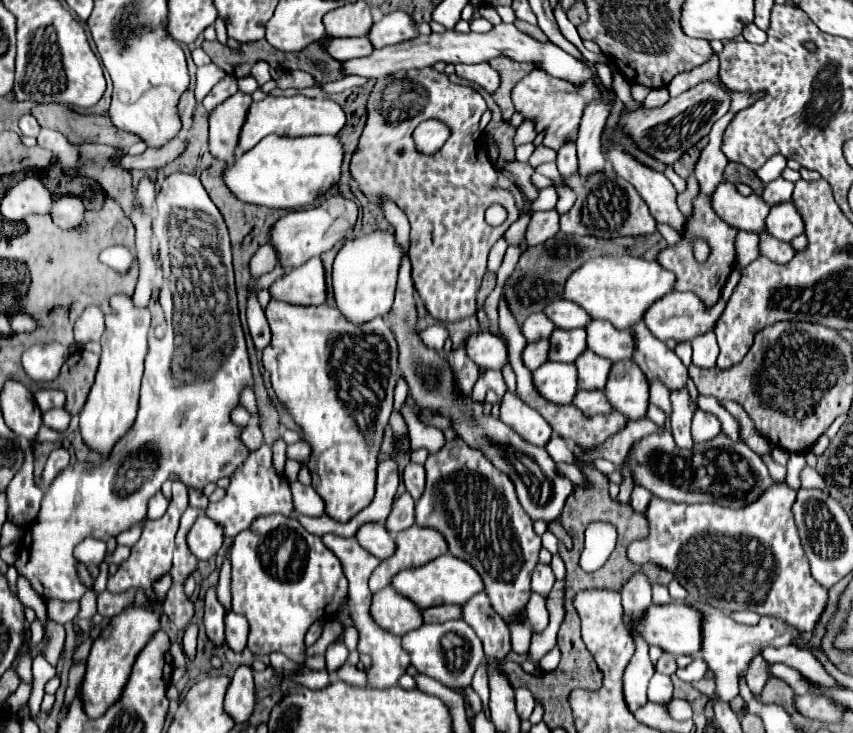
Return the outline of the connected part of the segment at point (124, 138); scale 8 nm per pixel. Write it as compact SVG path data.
M34 105L32 111L30 111L40 127L48 127L48 129L56 129L60 131L70 143L74 145L82 145L82 143L102 143L102 145L110 145L110 147L118 147L118 149L128 149L130 145L138 143L140 139L136 139L136 135L128 135L124 131L118 131L112 123L110 123L110 117L104 115L104 117L94 117L94 115L80 115L76 111L72 111L70 107L64 107L64 105Z

